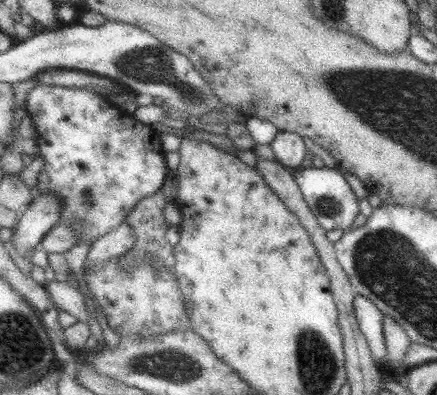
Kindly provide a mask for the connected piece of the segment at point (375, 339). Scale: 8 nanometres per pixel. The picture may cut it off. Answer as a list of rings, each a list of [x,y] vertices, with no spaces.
[[[355,295],[352,300],[354,317],[361,334],[365,336],[373,358],[385,361],[385,341],[382,333],[384,314],[364,296]]]

